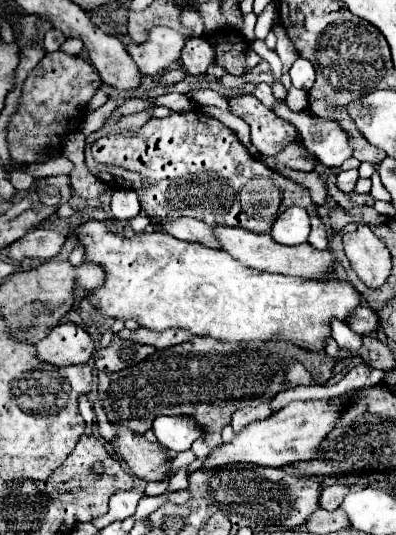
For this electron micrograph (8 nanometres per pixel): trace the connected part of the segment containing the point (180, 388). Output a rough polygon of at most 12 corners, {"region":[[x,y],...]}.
{"region":[[192,336],[98,372],[110,422],[146,432],[192,416],[206,432],[228,400],[274,396],[284,360],[322,384],[338,358],[292,342]]}

